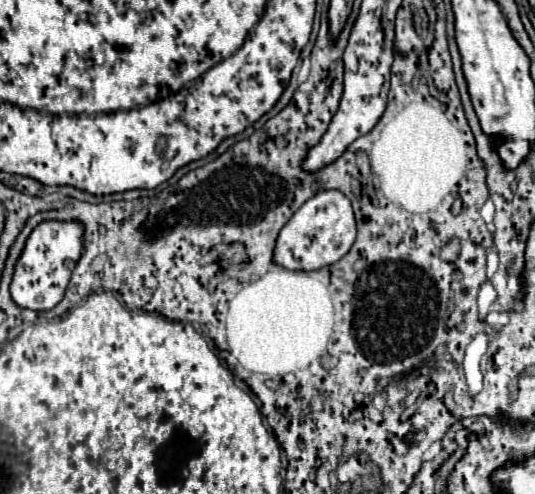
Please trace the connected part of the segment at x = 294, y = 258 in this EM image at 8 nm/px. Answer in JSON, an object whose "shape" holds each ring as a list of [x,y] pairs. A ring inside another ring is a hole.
{"shape":[[[324,190],[312,196],[280,230],[272,262],[288,270],[320,270],[338,262],[354,244],[356,222],[350,200],[340,190]]]}

